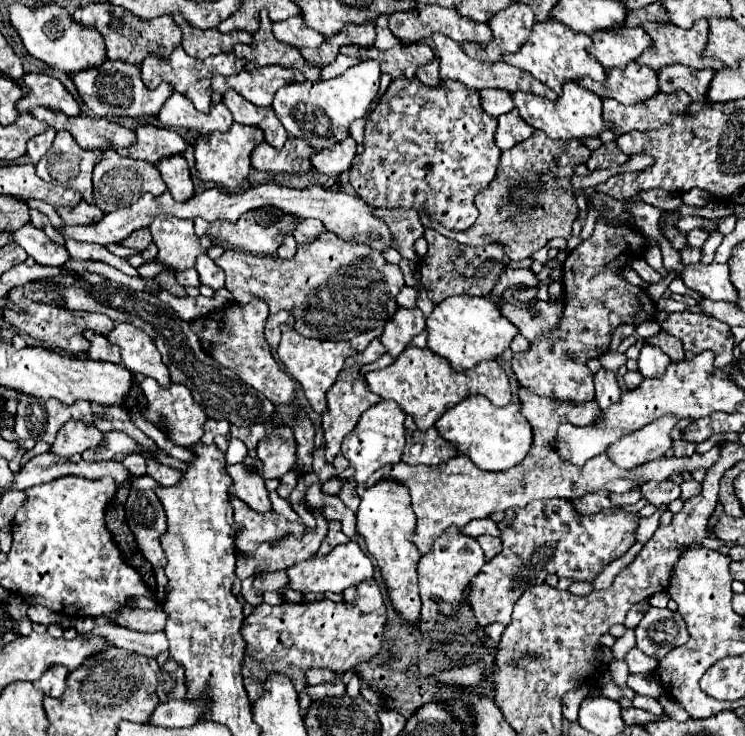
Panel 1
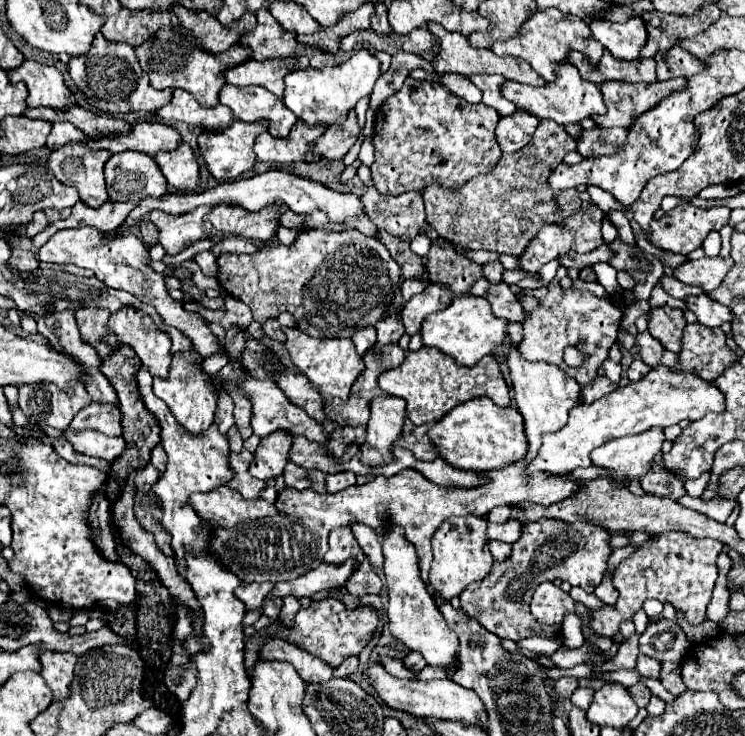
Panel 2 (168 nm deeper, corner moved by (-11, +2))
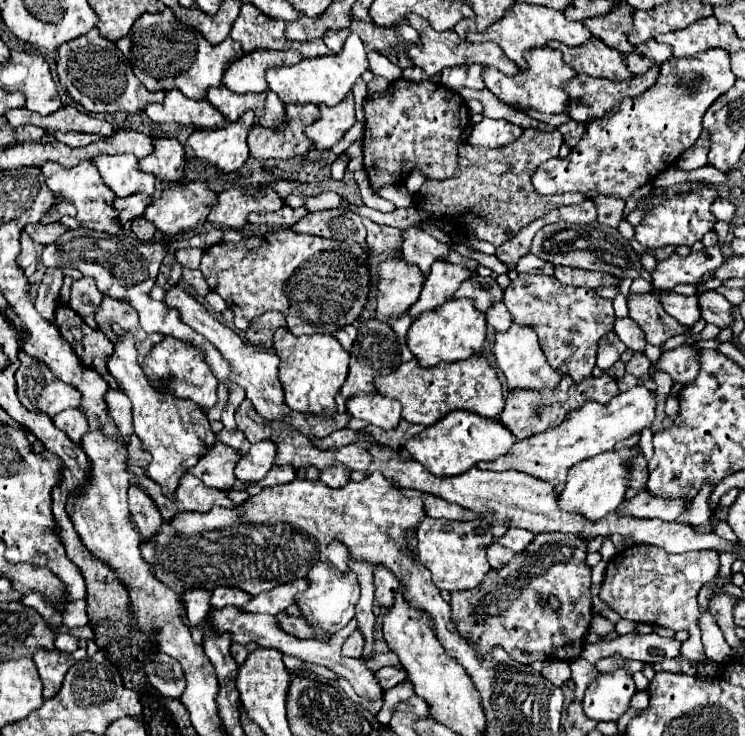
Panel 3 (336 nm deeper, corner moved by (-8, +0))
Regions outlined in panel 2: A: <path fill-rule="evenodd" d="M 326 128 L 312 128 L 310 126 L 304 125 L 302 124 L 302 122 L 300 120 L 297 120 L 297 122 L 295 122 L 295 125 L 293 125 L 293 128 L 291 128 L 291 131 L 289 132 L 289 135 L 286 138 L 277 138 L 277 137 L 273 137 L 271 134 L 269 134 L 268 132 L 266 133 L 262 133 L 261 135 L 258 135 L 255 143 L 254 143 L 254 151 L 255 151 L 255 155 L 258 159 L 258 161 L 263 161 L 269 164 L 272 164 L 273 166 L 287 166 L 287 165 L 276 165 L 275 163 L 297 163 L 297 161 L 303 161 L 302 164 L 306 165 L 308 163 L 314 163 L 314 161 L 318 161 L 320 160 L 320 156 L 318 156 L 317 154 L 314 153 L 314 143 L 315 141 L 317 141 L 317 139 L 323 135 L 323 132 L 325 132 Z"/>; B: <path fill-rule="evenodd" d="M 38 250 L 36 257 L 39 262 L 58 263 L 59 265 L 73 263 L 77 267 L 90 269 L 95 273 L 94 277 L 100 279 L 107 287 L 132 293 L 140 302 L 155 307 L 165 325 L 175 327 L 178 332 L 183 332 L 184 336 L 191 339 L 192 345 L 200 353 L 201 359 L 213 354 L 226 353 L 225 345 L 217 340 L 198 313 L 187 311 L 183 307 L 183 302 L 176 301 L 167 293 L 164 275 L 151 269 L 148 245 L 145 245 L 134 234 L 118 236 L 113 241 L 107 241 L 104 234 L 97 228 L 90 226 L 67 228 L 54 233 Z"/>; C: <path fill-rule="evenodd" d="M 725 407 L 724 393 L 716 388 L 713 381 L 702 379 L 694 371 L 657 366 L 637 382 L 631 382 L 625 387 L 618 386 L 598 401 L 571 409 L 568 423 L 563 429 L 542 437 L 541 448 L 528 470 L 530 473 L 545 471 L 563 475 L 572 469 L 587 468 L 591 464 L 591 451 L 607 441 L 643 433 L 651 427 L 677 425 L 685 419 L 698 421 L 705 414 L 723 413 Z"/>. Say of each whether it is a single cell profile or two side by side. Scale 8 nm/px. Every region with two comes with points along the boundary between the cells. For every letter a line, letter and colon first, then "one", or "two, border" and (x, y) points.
A: one
B: one
C: one

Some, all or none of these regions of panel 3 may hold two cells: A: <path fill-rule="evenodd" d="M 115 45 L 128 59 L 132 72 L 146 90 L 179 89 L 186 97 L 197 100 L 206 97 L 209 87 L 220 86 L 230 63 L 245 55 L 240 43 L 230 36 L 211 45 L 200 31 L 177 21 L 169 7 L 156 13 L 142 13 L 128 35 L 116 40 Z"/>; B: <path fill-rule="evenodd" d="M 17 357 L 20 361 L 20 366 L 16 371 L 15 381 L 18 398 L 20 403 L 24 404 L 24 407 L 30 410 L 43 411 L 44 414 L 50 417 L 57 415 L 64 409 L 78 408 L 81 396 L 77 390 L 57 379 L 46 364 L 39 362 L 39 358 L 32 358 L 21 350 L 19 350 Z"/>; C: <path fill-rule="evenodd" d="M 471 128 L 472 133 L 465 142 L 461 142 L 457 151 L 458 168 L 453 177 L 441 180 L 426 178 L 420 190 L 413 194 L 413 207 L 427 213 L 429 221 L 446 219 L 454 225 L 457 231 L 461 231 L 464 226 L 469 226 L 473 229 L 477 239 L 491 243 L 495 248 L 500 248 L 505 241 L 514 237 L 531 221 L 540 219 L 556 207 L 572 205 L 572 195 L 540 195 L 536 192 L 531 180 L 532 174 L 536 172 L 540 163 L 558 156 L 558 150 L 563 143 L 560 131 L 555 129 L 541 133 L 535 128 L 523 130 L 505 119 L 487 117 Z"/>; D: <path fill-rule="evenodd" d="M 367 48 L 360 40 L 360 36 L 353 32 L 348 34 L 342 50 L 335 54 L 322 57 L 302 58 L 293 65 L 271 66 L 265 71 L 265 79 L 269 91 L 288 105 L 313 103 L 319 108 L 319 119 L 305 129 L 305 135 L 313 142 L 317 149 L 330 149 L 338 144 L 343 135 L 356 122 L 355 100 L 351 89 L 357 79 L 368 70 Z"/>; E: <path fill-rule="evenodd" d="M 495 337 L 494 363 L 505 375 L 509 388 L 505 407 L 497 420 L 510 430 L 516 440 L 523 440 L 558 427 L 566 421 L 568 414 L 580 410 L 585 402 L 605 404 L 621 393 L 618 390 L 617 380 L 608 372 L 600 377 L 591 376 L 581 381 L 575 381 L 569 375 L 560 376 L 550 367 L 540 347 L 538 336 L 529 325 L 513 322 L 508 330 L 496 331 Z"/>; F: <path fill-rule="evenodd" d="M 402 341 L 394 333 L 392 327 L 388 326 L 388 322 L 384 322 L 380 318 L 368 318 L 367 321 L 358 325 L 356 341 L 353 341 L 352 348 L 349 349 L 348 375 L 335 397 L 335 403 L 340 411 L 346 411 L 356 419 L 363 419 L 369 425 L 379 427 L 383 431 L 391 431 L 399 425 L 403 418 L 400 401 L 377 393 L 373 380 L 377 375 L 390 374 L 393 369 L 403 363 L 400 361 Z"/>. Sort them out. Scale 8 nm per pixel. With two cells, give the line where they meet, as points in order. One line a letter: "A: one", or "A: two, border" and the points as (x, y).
A: one
B: one
C: two, border (523, 130), (512, 142), (504, 143), (501, 146), (490, 147), (472, 145), (465, 142)
D: two, border (350, 92), (334, 105), (330, 106), (324, 102), (316, 105)
E: two, border (561, 376), (552, 388), (509, 389)
F: two, border (376, 392), (355, 392), (345, 401), (345, 410)

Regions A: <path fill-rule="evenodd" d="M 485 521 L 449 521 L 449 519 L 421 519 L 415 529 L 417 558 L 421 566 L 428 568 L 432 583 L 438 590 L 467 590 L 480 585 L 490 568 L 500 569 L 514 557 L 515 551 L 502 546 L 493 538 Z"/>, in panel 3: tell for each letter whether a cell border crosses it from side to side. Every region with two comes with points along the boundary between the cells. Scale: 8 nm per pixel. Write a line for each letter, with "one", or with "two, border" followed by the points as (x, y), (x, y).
A: two, border (494, 539), (486, 548), (486, 558), (490, 567)

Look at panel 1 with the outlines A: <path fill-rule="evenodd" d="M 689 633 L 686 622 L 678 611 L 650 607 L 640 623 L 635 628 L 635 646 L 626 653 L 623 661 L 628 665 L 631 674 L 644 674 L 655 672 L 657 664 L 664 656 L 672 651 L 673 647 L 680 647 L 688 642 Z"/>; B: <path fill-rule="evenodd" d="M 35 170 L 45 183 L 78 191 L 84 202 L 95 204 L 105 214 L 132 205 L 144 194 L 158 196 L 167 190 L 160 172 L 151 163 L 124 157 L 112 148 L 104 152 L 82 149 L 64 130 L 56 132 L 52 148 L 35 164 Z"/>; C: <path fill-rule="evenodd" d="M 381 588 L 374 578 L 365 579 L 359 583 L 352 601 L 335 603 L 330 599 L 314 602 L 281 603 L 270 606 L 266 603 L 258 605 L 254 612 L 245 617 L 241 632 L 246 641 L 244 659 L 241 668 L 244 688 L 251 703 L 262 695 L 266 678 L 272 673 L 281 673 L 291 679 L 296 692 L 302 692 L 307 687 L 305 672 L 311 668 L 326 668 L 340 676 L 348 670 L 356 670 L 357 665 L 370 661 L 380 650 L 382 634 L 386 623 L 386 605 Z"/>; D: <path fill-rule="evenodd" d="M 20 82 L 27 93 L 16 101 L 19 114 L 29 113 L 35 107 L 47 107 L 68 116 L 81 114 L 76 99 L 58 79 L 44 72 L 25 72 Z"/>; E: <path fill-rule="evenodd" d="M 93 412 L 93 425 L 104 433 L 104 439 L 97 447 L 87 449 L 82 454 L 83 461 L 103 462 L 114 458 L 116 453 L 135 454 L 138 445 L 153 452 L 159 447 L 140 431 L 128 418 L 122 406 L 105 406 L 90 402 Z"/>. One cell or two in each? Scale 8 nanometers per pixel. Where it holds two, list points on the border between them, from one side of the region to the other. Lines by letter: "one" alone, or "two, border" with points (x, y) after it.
A: two, border (635, 645), (645, 654), (653, 656), (658, 662)
B: two, border (103, 152), (93, 166), (91, 173), (92, 196), (95, 203)
C: one
D: one
E: two, border (105, 434), (109, 430), (121, 430), (138, 444)

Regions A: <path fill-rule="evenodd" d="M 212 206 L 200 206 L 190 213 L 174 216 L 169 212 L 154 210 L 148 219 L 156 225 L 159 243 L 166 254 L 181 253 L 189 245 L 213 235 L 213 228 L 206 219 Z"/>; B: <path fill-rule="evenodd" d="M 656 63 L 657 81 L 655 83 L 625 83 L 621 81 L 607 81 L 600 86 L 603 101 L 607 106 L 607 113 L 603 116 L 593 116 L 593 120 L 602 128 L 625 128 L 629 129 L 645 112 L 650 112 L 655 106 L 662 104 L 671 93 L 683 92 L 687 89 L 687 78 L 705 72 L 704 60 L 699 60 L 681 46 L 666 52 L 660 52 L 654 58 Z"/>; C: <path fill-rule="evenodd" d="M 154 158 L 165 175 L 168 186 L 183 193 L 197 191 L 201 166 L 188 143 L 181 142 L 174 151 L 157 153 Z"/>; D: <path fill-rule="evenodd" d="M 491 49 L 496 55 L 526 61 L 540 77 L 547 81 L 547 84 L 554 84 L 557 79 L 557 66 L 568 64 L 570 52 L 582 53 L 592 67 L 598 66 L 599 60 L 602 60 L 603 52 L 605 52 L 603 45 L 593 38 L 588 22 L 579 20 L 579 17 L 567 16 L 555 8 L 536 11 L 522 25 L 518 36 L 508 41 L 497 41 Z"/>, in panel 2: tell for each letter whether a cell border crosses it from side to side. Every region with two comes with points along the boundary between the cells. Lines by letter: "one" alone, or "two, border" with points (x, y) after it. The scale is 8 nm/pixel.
A: one
B: two, border (657, 80), (666, 80), (675, 76), (681, 76), (685, 80)
C: one
D: one

